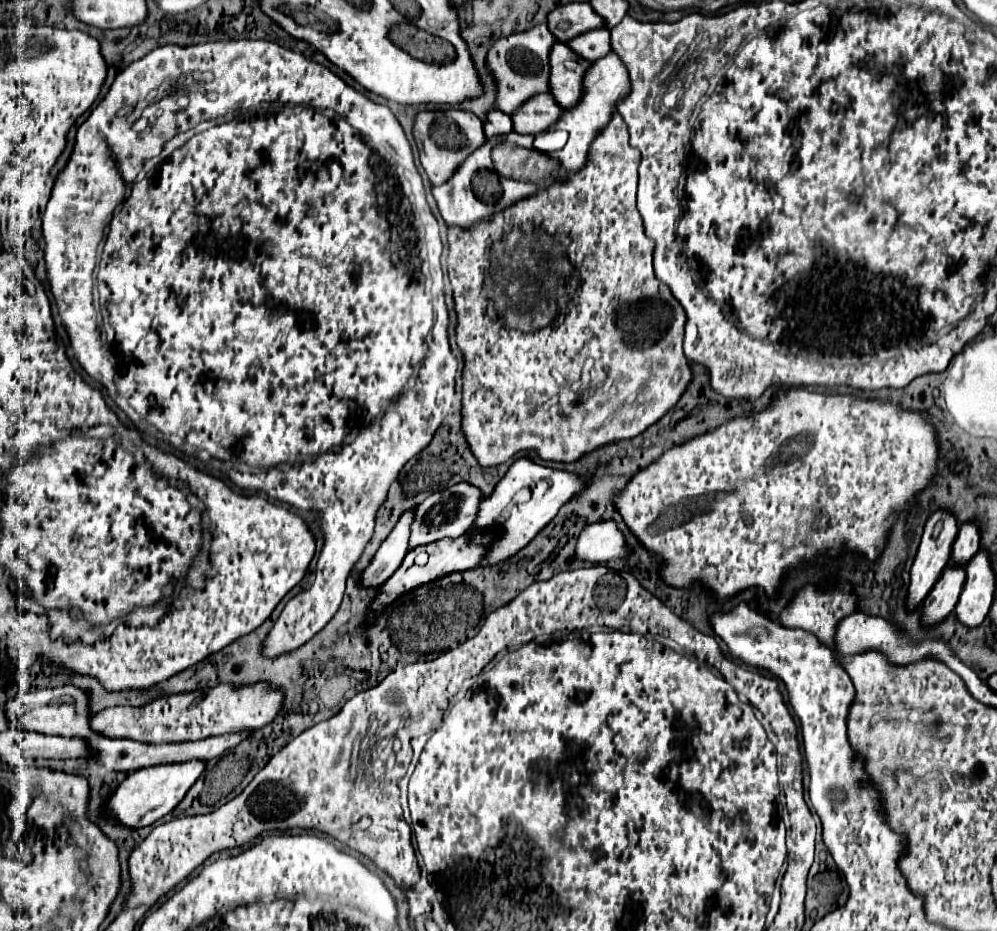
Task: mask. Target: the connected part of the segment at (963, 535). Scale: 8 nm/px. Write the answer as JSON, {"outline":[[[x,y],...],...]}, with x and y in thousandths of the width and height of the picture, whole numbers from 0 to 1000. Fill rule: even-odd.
{"outline":[[[969,560],[963,564],[963,573],[959,575],[959,581],[955,585],[955,603],[961,607],[967,607],[977,598],[977,594],[983,590],[983,568],[979,560]]]}

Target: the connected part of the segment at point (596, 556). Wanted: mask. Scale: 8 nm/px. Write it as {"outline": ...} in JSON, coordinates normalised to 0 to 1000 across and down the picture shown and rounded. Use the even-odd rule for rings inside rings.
{"outline":[[[616,557],[588,564],[578,583],[578,598],[584,603],[606,605],[614,600],[630,600],[632,596],[634,590]]]}

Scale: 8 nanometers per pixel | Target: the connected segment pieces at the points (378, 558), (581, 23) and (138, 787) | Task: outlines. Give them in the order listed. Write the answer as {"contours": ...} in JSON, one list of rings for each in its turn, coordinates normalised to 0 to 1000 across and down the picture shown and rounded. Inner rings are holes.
{"contours":[[[[415,545],[407,547],[399,557],[397,566],[393,568],[393,573],[389,575],[389,579],[381,585],[373,605],[363,615],[365,628],[383,628],[401,609],[401,605],[409,594],[409,579],[411,579],[411,566],[415,562],[415,549],[417,549]]],[[[572,3],[556,10],[550,16],[550,29],[562,46],[570,46],[572,40],[588,35],[592,31],[608,29],[608,23],[590,3]]],[[[195,815],[195,817],[185,817],[185,820],[169,820],[169,822],[152,822],[146,826],[138,826],[130,830],[118,847],[112,852],[108,860],[110,873],[128,888],[146,888],[152,886],[154,882],[162,880],[166,873],[171,873],[189,852],[189,847],[199,839],[199,835],[205,830],[207,817]]]]}

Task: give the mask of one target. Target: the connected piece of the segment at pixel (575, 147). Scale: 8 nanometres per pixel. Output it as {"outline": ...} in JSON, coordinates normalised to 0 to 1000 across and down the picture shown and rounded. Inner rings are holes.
{"outline":[[[610,57],[608,61],[594,68],[592,76],[588,78],[588,104],[584,104],[582,113],[578,113],[576,117],[568,117],[566,124],[562,126],[562,130],[552,136],[552,139],[566,139],[572,143],[566,160],[560,164],[554,164],[556,169],[566,171],[568,184],[580,186],[582,182],[588,179],[590,158],[604,143],[604,139],[612,132],[612,126],[618,121],[620,108],[628,106],[630,102],[632,102],[632,78],[630,78],[630,72],[626,70],[626,66],[618,57]]]}

